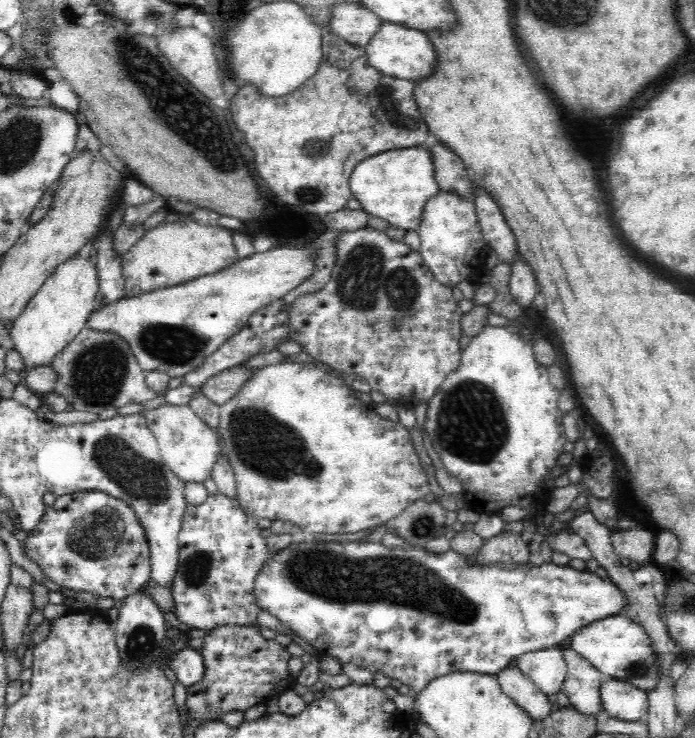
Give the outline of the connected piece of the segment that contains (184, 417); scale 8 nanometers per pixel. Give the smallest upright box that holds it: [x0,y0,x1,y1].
[144,404,224,483]

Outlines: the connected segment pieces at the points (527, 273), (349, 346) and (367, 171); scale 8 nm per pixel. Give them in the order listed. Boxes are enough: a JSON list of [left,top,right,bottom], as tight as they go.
[[509,256,538,308],[290,227,464,402],[349,146,440,230]]

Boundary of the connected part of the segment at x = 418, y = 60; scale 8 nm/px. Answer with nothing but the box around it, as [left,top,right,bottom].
[364,22,436,82]

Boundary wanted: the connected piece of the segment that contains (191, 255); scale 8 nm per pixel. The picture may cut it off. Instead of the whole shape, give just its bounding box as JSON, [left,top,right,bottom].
[121,218,239,297]

